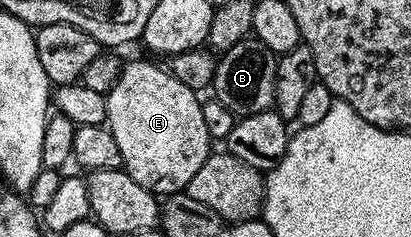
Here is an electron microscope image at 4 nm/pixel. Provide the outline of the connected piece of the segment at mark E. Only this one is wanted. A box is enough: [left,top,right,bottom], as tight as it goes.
[106,61,214,197]

